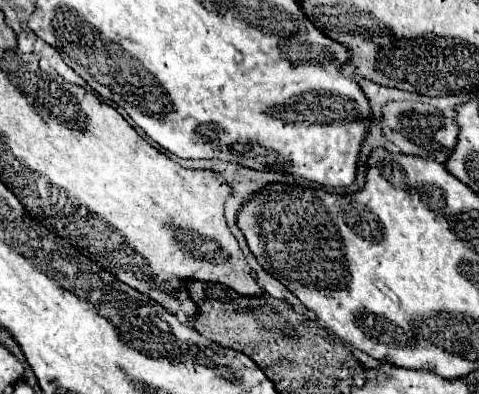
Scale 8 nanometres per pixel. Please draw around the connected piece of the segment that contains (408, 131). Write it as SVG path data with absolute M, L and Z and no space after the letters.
M390 102L384 108L384 134L404 154L438 160L444 164L458 144L458 124L446 118L438 108L422 102Z

